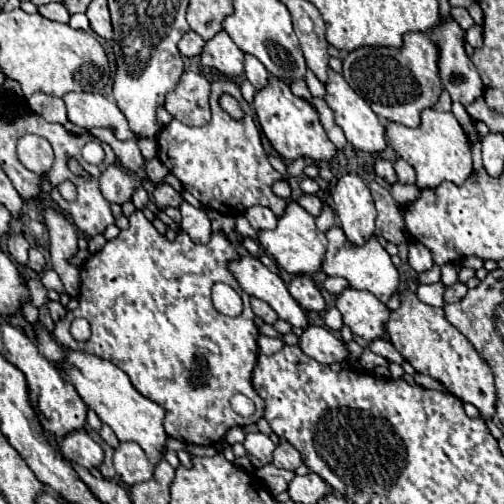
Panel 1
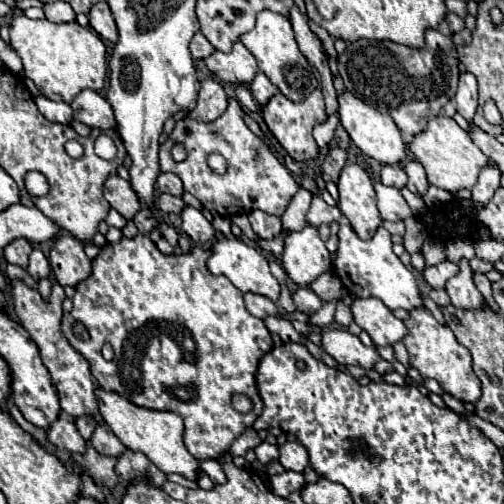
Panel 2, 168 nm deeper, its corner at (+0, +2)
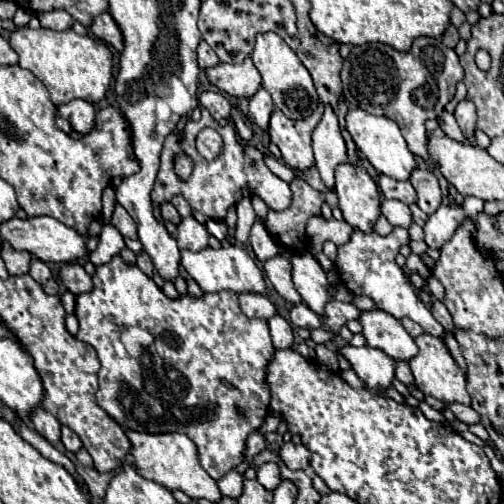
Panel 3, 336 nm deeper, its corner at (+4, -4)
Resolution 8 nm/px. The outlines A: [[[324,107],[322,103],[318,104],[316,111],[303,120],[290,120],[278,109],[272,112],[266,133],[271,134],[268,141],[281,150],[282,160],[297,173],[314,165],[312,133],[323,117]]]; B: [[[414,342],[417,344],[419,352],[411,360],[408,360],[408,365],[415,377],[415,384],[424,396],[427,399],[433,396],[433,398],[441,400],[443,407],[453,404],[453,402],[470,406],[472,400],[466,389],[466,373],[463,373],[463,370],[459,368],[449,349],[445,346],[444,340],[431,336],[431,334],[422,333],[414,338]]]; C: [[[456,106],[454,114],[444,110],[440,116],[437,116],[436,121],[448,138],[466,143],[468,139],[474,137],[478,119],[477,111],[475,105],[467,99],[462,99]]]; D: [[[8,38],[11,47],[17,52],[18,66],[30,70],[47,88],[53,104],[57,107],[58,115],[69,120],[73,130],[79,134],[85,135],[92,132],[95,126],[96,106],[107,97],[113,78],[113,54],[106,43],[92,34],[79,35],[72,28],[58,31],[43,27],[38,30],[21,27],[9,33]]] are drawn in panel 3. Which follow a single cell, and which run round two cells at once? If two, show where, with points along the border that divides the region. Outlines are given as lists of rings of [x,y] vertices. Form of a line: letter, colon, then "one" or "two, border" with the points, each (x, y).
A: one
B: one
C: two, border (454, 114), (456, 124), (467, 139)
D: two, border (95, 106), (84, 99), (75, 98), (61, 103), (57, 107)

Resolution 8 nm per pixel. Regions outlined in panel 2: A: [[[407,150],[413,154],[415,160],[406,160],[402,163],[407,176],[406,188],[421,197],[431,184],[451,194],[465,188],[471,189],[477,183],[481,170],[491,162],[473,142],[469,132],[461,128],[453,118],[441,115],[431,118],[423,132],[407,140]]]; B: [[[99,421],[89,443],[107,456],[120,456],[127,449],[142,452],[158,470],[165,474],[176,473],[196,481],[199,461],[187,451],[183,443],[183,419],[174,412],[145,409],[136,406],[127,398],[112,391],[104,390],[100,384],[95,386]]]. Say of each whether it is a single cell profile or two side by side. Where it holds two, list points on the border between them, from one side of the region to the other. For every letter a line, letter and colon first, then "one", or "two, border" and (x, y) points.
A: two, border (415, 158), (423, 168), (427, 181), (430, 184)
B: two, border (99, 418), (112, 432), (128, 448)

